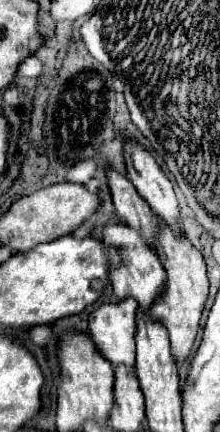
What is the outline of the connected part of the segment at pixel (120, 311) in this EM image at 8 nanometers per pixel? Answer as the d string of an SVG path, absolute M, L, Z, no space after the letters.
M126 297L122 301L104 301L90 313L90 335L114 367L134 367L136 307L136 299Z

